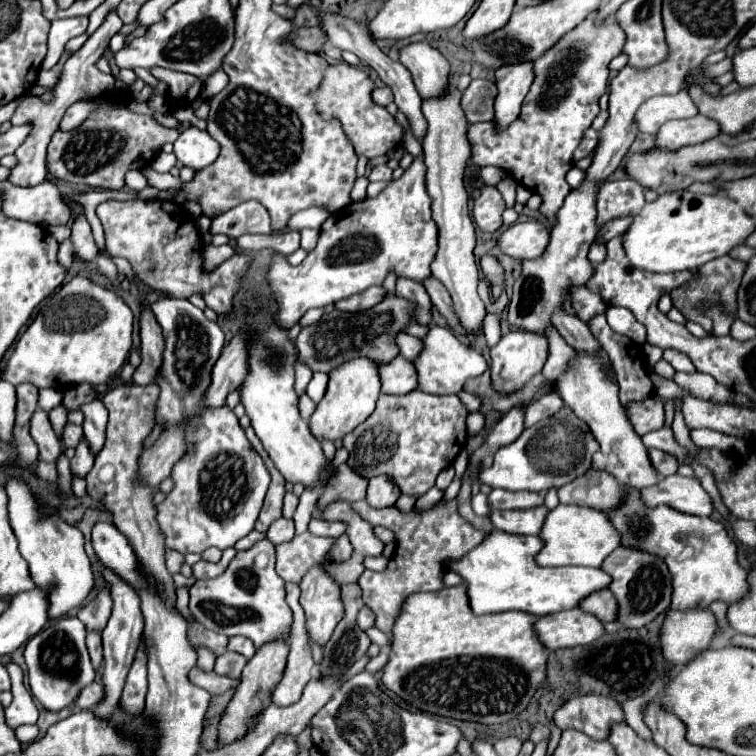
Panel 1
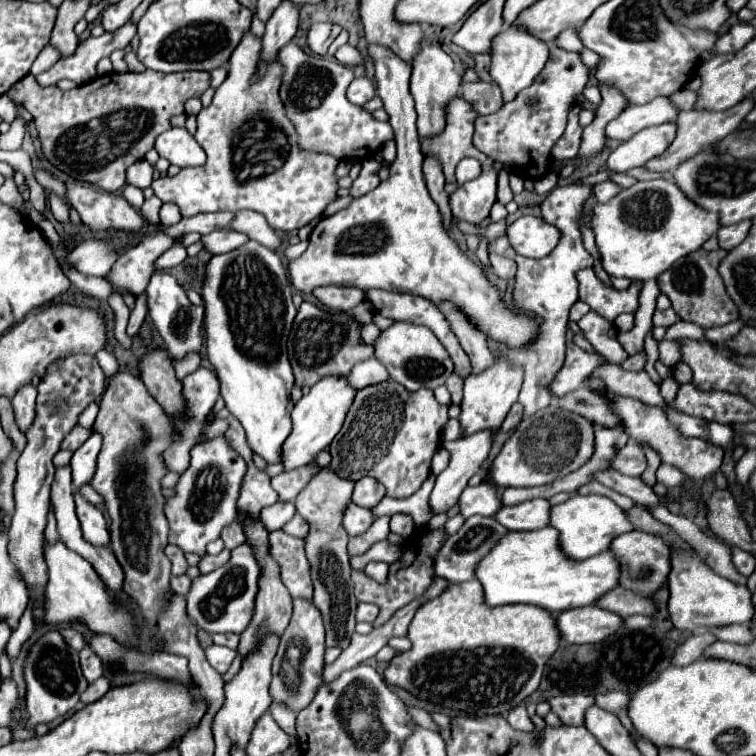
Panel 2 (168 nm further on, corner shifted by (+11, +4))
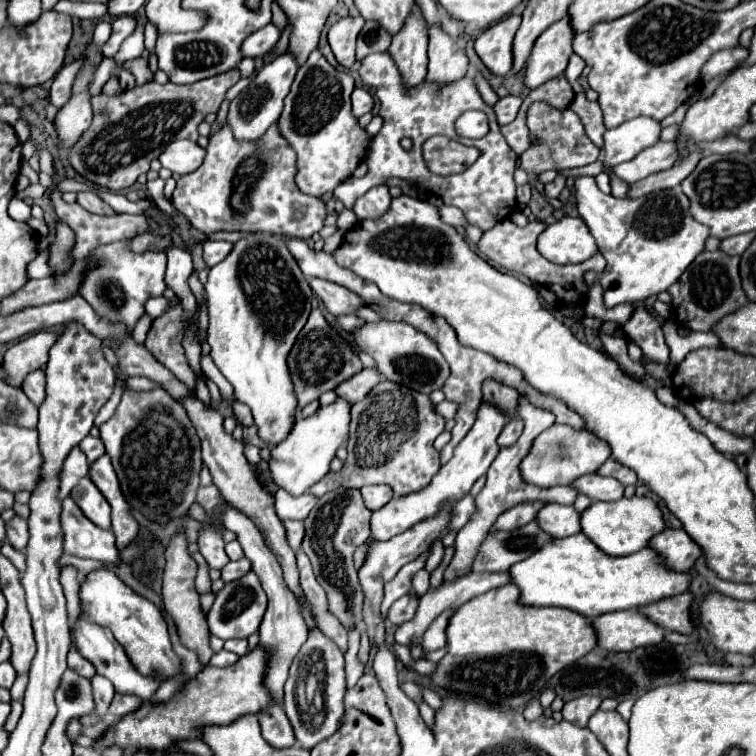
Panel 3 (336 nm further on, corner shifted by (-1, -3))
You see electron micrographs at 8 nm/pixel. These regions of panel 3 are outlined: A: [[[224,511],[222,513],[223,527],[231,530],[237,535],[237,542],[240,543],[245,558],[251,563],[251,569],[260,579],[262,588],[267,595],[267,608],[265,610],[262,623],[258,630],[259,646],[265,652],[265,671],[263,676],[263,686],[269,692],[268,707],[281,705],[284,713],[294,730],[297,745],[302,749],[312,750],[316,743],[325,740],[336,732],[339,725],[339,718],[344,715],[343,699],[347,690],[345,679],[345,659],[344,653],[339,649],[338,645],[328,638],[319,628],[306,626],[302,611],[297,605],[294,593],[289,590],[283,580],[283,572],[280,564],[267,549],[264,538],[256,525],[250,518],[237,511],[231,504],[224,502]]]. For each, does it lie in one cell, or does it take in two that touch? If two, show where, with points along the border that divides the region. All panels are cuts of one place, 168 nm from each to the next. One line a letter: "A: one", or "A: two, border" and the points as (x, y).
A: two, border (309, 628), (305, 640), (289, 666), (288, 675), (283, 686), (282, 705)

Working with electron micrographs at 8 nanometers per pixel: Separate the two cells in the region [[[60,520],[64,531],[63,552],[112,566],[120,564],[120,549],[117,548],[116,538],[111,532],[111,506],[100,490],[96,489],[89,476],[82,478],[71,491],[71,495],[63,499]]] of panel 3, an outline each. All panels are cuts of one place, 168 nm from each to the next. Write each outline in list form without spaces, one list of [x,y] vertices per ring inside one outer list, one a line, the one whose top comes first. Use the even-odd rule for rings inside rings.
[[[89,476],[82,478],[76,484],[71,495],[88,520],[91,520],[100,529],[111,529],[111,506],[100,490],[96,489]]]
[[[72,495],[66,496],[62,501],[62,530],[64,531],[63,552],[71,554],[78,558],[87,558],[103,562],[104,564],[112,564],[118,566],[120,564],[120,556],[118,556],[119,548],[117,548],[116,538],[111,529],[104,530],[98,528],[87,516],[84,516],[80,507],[72,498]]]

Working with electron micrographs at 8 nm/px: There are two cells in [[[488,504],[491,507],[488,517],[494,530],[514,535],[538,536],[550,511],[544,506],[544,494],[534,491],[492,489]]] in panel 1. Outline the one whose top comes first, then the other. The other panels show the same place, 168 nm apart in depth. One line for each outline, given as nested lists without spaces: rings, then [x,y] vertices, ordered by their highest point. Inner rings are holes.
[[[492,489],[488,496],[491,510],[522,510],[542,507],[545,496],[534,491],[507,491],[506,489]]]
[[[547,506],[522,510],[491,510],[488,515],[496,531],[524,536],[538,536],[546,514]]]

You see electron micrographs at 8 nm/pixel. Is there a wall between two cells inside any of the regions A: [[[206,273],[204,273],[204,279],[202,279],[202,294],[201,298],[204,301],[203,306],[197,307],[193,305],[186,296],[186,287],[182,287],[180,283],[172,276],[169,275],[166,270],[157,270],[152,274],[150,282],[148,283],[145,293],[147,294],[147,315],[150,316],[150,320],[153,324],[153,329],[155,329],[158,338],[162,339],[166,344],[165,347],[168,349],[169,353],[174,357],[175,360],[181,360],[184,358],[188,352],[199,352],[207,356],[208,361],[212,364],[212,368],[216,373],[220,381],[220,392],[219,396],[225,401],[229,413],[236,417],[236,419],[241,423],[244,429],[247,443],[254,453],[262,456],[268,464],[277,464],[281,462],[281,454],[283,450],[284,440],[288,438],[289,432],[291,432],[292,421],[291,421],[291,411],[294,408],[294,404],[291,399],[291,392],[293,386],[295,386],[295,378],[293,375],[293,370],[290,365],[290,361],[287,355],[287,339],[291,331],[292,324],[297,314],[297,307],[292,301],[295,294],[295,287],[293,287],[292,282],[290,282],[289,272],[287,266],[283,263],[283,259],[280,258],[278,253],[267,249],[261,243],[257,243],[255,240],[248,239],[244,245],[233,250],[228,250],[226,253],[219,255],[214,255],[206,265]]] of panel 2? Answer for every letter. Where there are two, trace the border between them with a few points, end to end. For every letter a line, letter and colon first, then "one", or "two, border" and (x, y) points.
A: two, border (203, 306), (202, 328), (203, 350)

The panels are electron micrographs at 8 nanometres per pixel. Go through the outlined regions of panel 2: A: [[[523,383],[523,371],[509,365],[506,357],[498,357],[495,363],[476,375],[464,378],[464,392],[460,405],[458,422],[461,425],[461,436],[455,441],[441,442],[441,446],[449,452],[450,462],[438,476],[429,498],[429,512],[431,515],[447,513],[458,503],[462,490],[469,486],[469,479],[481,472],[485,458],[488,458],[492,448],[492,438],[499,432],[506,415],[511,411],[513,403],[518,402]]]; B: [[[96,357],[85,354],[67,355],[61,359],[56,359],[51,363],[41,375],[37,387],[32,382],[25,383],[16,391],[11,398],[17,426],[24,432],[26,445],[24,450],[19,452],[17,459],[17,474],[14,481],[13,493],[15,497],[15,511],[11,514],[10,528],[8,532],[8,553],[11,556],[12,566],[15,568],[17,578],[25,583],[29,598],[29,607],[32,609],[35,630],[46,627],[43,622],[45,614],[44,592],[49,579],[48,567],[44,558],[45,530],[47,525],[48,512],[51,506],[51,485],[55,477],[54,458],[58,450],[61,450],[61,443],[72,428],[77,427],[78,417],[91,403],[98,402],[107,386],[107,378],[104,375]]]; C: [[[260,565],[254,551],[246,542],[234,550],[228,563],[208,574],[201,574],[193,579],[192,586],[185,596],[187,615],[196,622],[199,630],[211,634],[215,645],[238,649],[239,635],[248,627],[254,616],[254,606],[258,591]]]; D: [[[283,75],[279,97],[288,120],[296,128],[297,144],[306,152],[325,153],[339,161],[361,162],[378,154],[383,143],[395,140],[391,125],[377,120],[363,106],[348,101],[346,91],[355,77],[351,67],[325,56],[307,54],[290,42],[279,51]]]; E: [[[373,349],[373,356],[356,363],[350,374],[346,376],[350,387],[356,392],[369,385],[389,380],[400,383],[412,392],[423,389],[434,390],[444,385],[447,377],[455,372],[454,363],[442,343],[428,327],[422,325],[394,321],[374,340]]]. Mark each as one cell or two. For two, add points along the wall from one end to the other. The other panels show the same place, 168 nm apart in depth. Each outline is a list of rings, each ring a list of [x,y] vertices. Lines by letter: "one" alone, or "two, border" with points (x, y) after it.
A: two, border (494, 433), (490, 430), (479, 430), (473, 434), (460, 437)
B: two, border (37, 387), (37, 395), (34, 401), (34, 418), (31, 425), (24, 432)
C: two, border (211, 634), (215, 632), (235, 632), (238, 635)
D: one
E: two, border (373, 355), (383, 365), (390, 379)

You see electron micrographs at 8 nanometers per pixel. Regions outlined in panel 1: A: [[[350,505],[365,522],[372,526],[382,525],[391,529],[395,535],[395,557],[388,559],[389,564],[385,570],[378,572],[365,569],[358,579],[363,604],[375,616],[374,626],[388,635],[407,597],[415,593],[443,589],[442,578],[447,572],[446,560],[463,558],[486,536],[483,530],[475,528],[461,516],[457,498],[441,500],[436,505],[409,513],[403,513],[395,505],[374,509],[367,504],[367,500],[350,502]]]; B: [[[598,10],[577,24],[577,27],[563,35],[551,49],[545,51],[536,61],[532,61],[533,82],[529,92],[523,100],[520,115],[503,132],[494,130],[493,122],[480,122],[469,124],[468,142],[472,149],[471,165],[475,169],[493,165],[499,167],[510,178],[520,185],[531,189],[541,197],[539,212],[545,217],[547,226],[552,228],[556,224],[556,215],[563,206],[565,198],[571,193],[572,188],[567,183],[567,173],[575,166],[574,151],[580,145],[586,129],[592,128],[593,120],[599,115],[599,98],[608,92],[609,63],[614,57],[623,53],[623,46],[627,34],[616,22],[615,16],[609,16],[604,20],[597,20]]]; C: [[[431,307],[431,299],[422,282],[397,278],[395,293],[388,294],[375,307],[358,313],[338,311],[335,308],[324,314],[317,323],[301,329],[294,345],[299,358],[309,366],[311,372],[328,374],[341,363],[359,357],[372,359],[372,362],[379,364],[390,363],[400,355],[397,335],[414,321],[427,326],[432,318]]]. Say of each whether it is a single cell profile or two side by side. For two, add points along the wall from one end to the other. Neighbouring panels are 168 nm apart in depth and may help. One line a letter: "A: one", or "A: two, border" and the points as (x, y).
A: one
B: one
C: two, border (393, 294), (408, 299), (415, 306), (415, 320)

